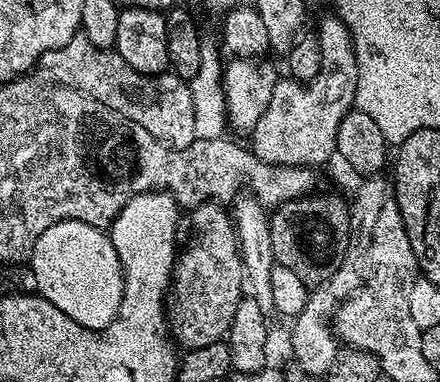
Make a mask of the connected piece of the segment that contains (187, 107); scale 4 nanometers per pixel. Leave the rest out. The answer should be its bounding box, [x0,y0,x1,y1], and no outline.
[38,32,197,150]

